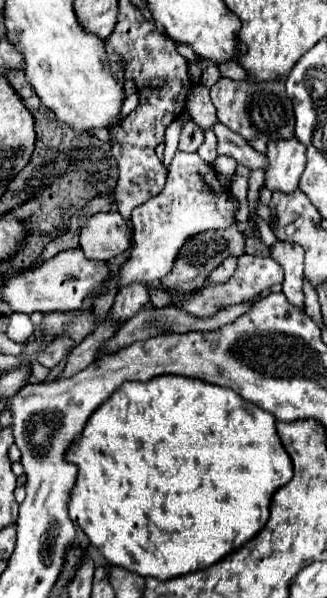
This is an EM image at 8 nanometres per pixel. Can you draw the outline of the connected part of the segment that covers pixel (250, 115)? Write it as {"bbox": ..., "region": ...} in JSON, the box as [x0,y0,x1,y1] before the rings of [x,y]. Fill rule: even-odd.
{"bbox":[211,78,295,154],"region":[[[221,78],[217,84],[211,86],[211,100],[217,108],[217,118],[227,128],[241,134],[261,154],[265,152],[269,140],[293,138],[295,114],[283,82],[247,84],[247,82],[235,82],[231,78]]]}

